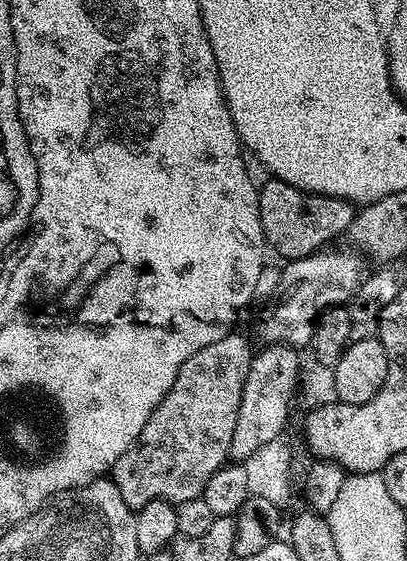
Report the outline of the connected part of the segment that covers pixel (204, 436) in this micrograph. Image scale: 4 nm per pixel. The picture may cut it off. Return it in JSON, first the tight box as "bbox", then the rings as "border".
{"bbox":[112,331,252,511],"border":[[[238,331],[230,333],[224,339],[216,339],[216,343],[199,344],[197,346],[198,350],[182,366],[177,366],[172,387],[166,392],[164,399],[160,399],[160,403],[152,411],[152,415],[148,415],[148,423],[144,423],[144,427],[140,431],[138,438],[132,443],[132,447],[128,447],[128,451],[124,451],[124,455],[120,455],[120,459],[114,461],[112,466],[112,473],[114,472],[112,484],[120,496],[124,498],[124,503],[128,503],[130,509],[135,511],[142,509],[144,503],[148,503],[152,499],[164,499],[165,501],[179,503],[184,500],[201,497],[208,479],[212,479],[215,471],[227,464],[230,457],[230,448],[232,447],[232,433],[236,431],[236,415],[240,415],[240,395],[244,391],[244,379],[248,379],[252,356],[252,348],[250,349],[249,343],[241,337],[240,333]]]}

